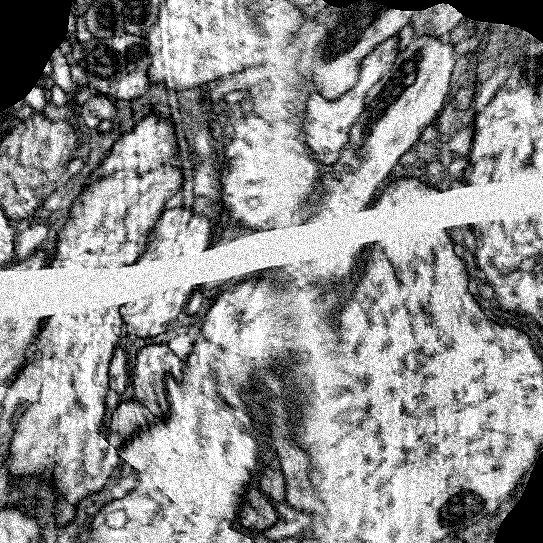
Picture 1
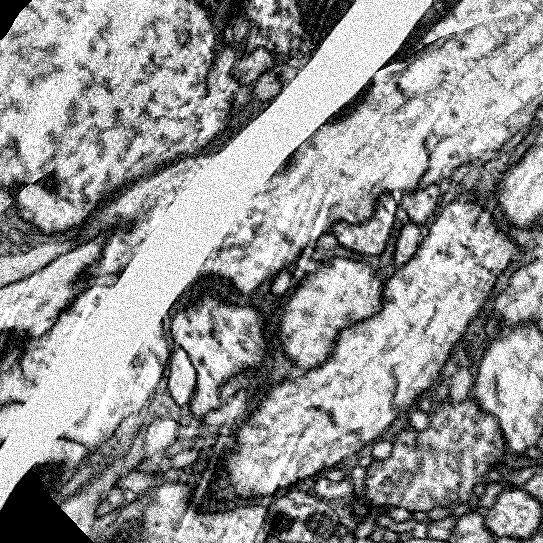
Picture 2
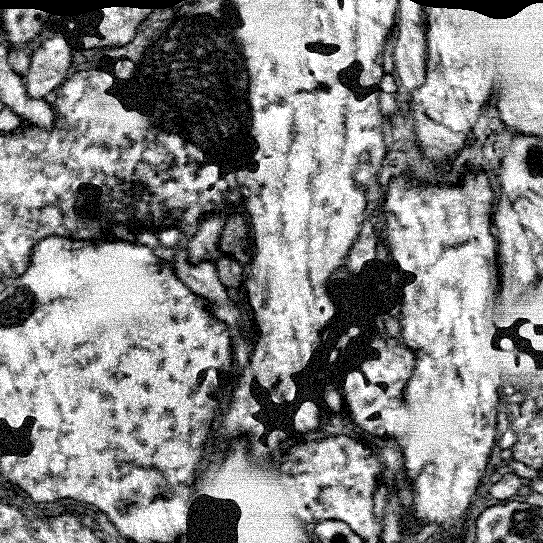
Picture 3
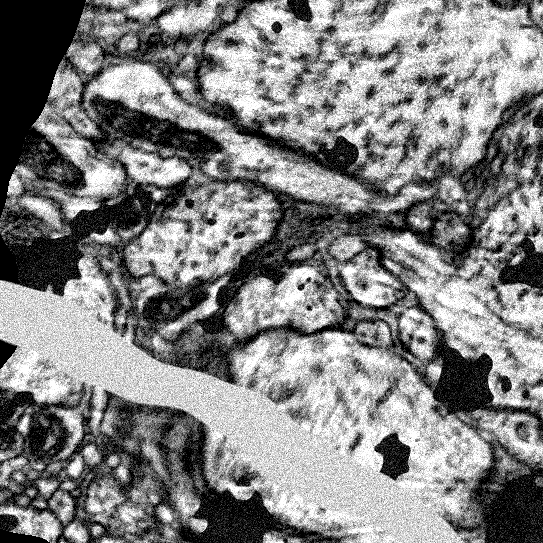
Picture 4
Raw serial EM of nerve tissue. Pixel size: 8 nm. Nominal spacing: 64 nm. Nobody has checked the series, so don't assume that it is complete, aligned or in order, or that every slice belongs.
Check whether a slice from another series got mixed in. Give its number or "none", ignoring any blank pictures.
none

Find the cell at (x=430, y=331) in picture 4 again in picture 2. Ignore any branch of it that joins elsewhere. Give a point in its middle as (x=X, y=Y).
(x=420, y=206)

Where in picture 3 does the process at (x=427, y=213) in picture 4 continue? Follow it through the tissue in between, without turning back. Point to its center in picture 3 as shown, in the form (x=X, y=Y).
(x=230, y=273)

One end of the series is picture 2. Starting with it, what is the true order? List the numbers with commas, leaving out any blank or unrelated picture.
2, 3, 1, 4

